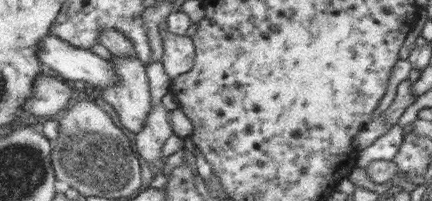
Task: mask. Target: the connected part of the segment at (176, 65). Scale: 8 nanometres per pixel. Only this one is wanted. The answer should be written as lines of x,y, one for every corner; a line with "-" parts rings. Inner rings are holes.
166,29
161,32
163,44
162,63
171,78
189,72
196,63
196,46
193,37
175,34

